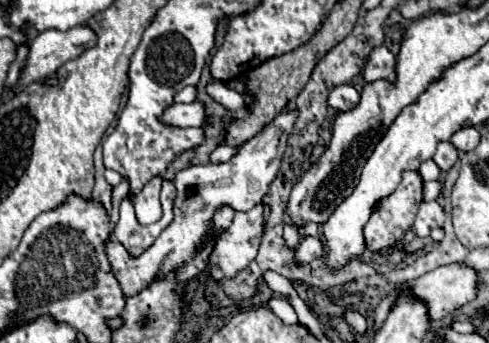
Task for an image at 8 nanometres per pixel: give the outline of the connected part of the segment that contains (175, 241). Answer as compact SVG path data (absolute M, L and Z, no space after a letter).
M296 107L280 111L272 123L264 127L256 137L246 141L240 147L240 153L232 157L226 163L210 163L210 165L194 165L190 169L184 169L176 175L176 189L178 189L178 199L174 205L174 221L160 233L156 243L146 249L140 257L132 257L120 243L108 241L106 253L112 265L112 271L116 279L122 285L124 297L140 293L148 283L164 277L170 271L176 271L178 275L178 291L186 287L186 281L194 279L208 263L208 257L212 253L212 247L216 241L206 243L200 247L202 239L212 231L210 229L210 219L214 211L222 205L228 205L233 209L250 211L258 203L262 203L262 197L266 195L272 179L276 177L280 169L280 161L286 149L286 141L292 135L292 127L296 121Z

